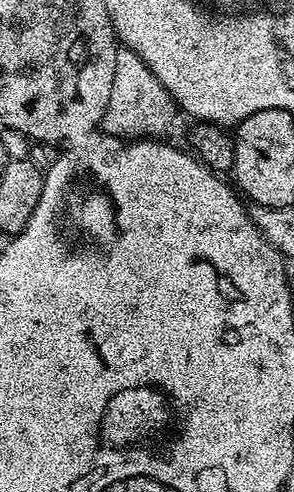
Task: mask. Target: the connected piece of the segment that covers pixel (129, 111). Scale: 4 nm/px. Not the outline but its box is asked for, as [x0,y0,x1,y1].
[102,49,179,139]

